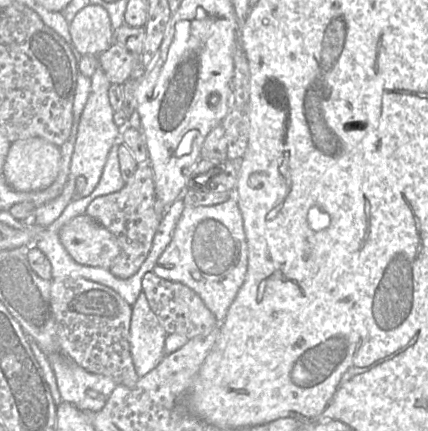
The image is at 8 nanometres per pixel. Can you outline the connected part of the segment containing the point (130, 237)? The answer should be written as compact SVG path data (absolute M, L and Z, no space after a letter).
M143 163L138 164L134 175L121 190L97 197L87 207L85 214L111 232L119 244L119 254L109 269L114 276L127 279L134 275L146 260L163 218L163 214L156 211L155 204L153 170L149 163Z

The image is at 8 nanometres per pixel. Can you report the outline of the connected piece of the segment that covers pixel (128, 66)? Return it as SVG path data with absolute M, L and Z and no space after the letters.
M113 43L98 58L98 66L105 72L110 83L123 85L139 73L139 56L134 55L124 47Z

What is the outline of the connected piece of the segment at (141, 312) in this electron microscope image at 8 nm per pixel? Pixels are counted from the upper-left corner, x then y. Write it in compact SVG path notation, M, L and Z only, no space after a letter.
M141 291L132 306L129 331L130 352L139 378L155 368L165 356L166 335L146 295Z

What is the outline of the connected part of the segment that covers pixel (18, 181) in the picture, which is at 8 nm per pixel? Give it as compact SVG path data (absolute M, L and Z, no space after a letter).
M44 138L18 140L10 146L3 173L14 190L38 191L56 180L60 159L59 147Z

